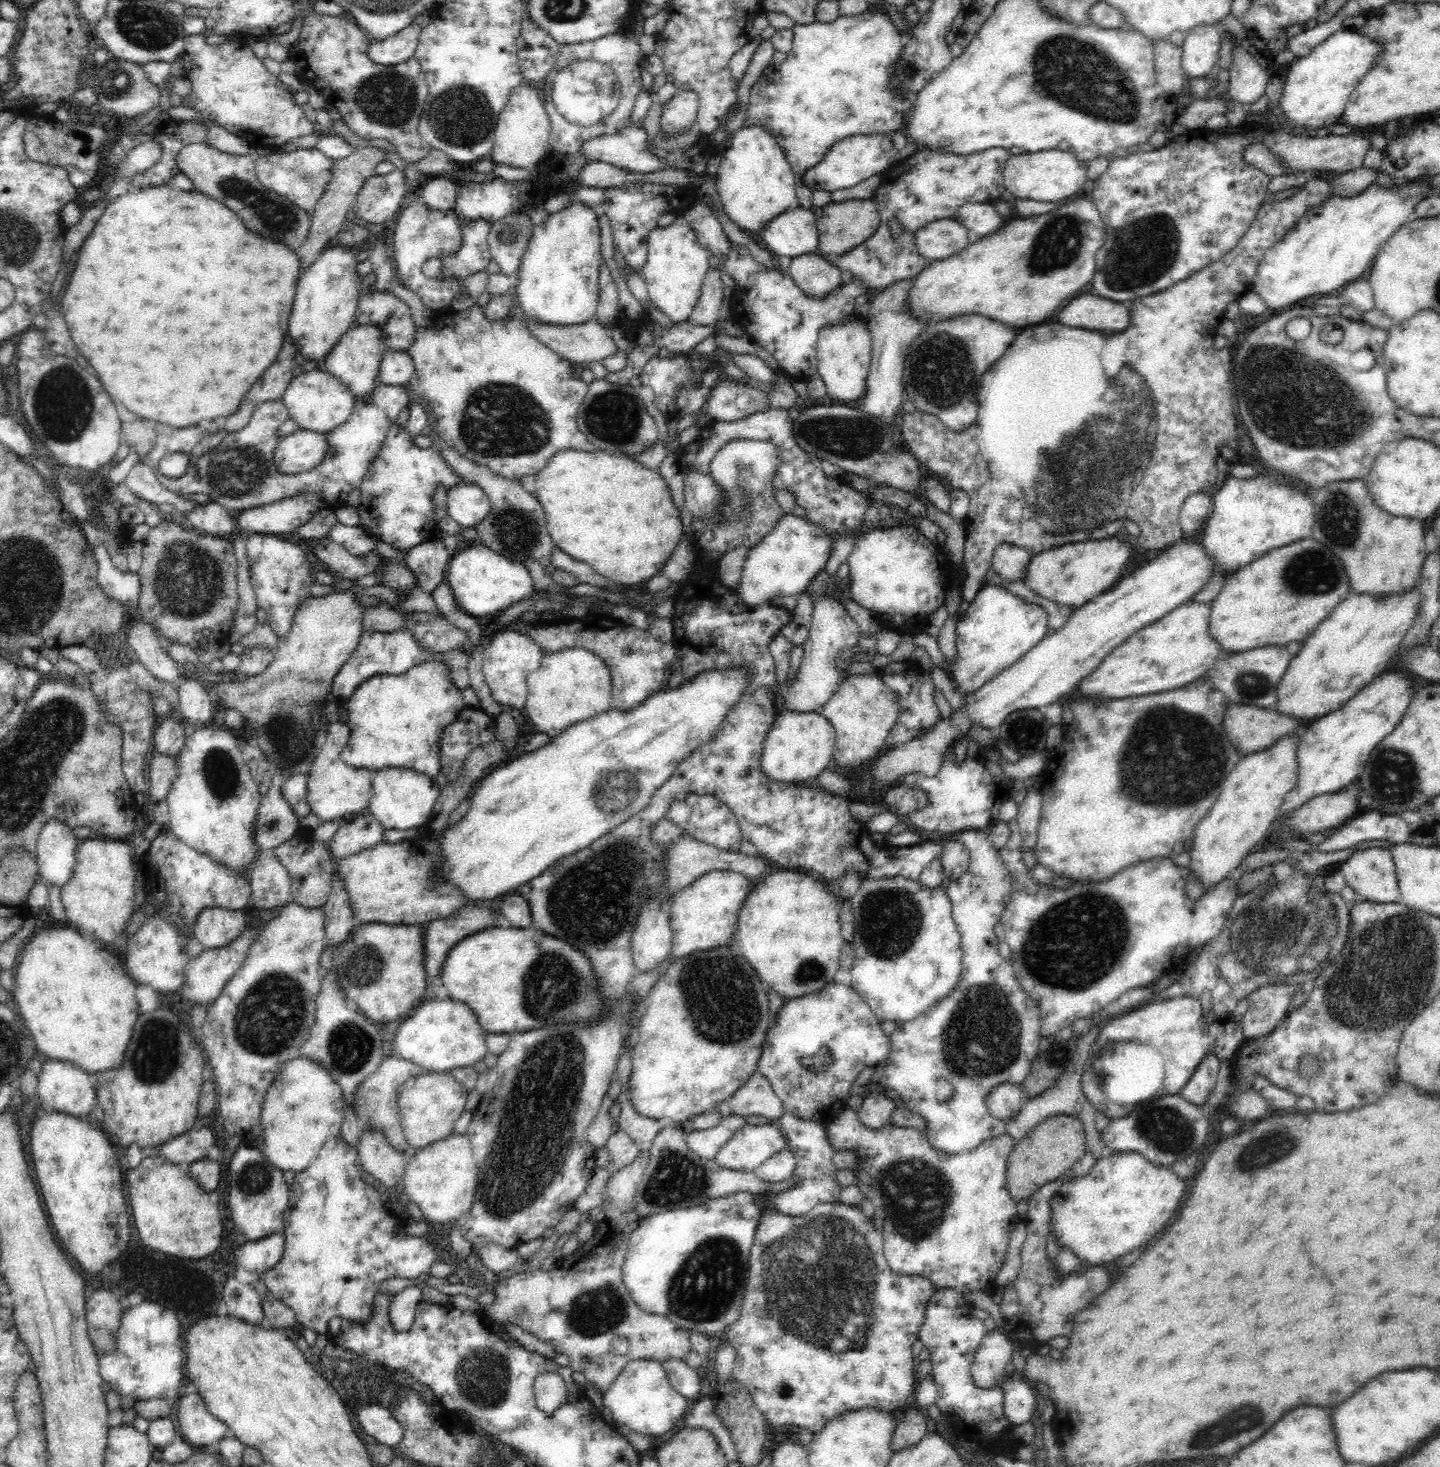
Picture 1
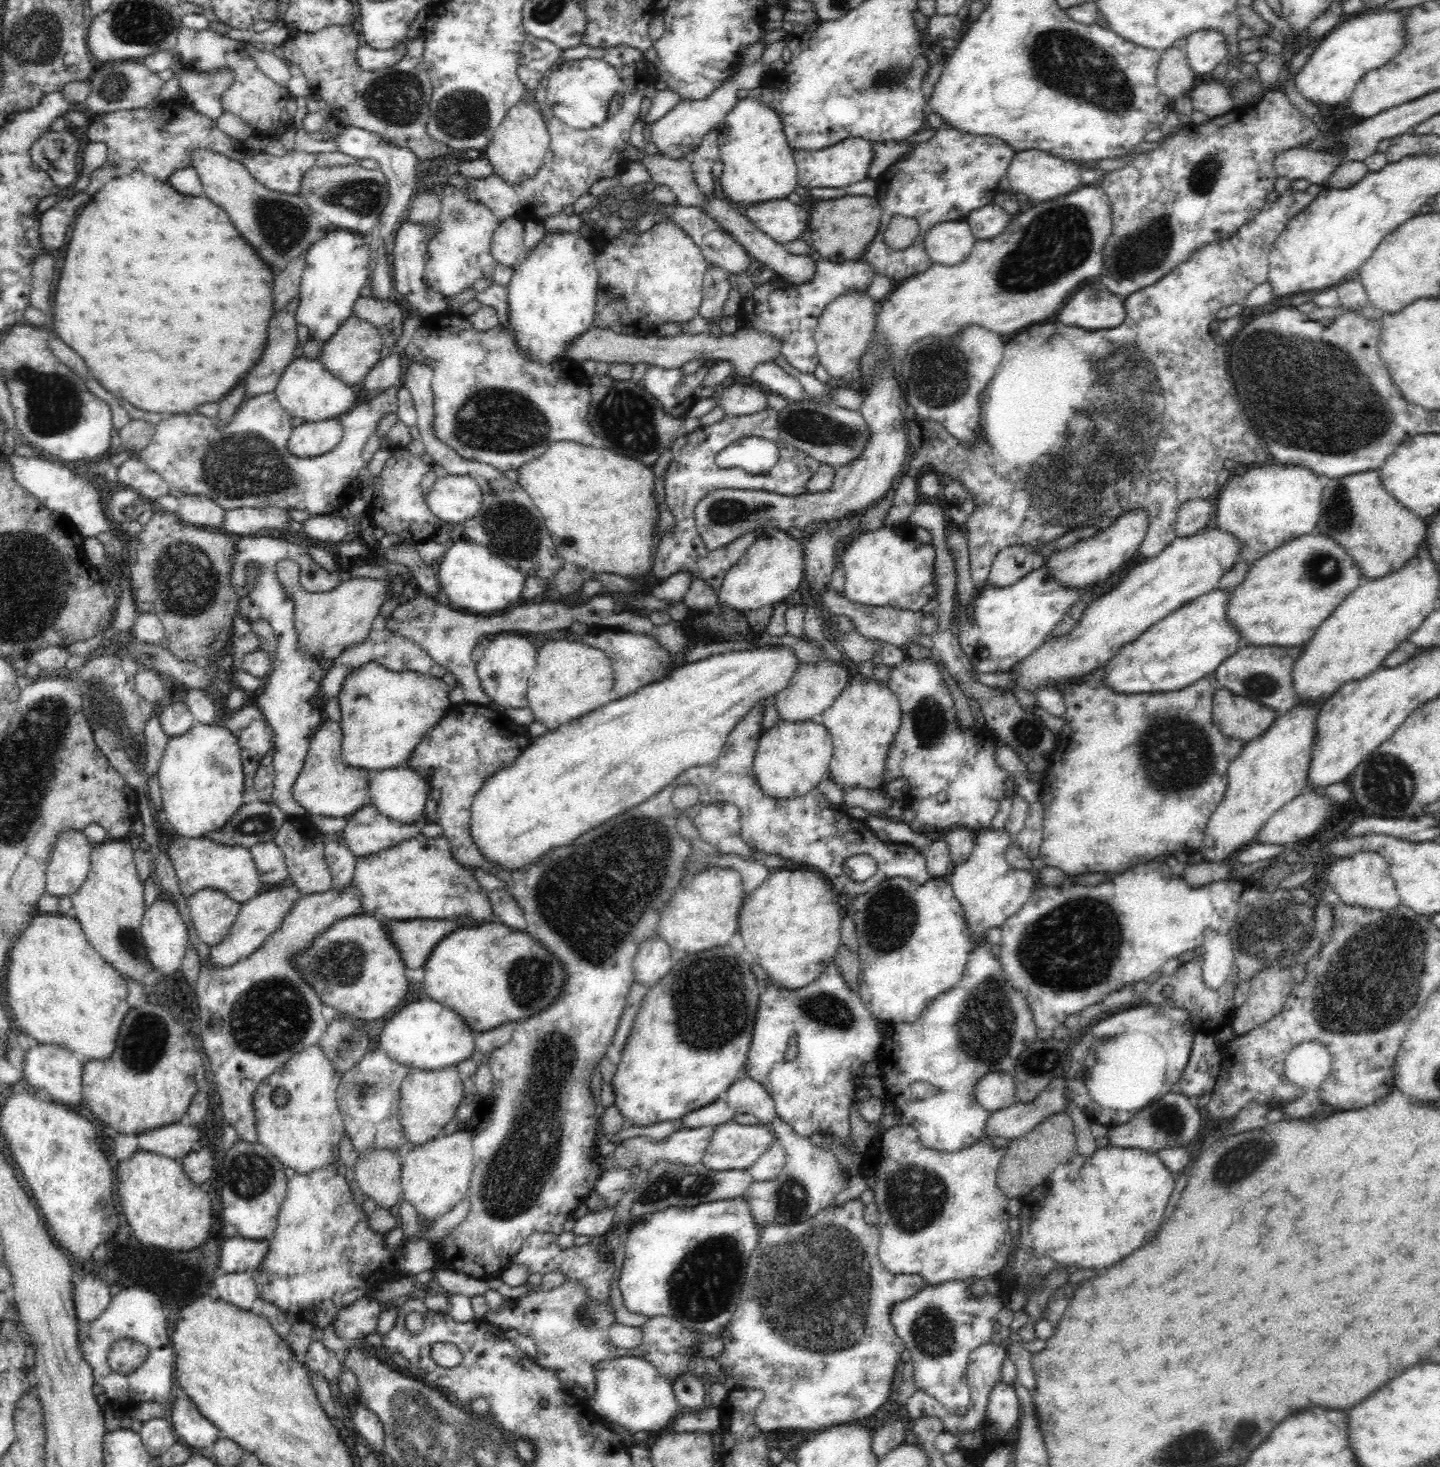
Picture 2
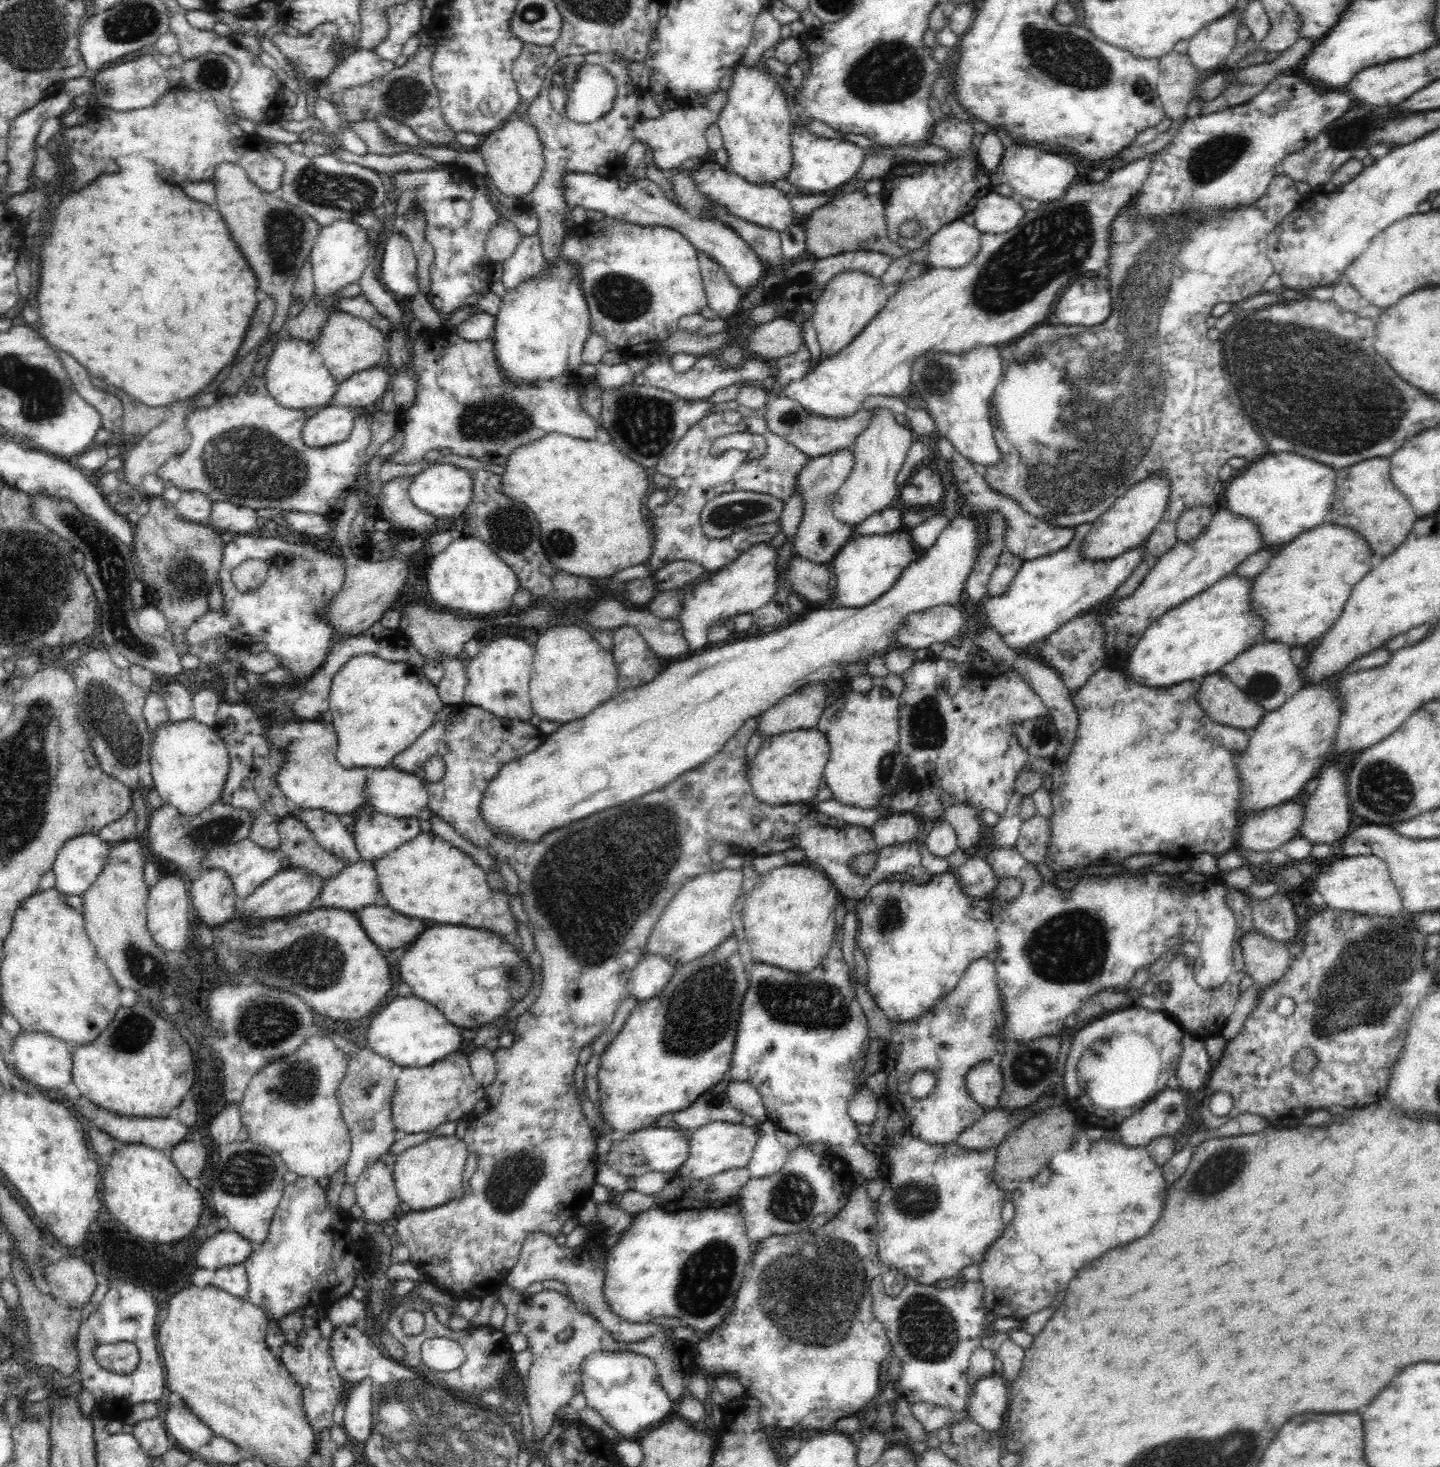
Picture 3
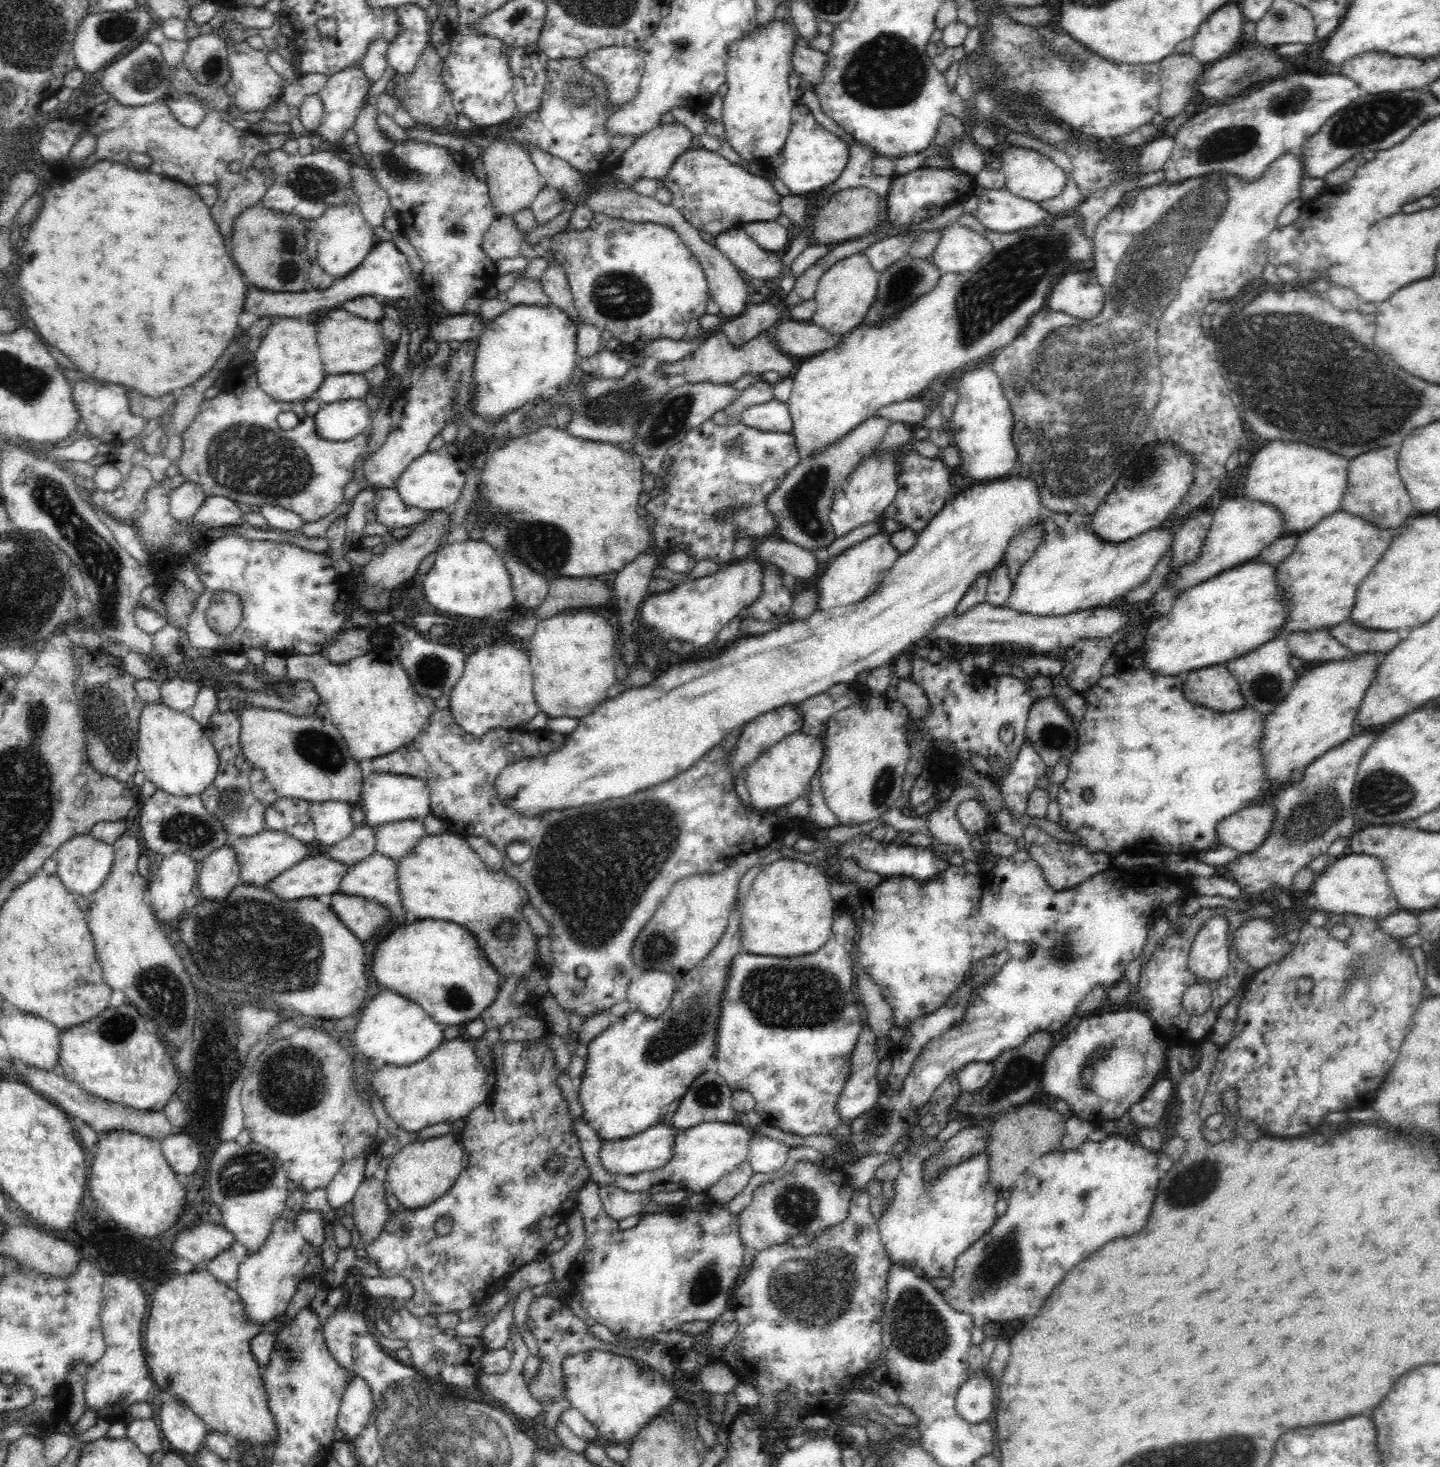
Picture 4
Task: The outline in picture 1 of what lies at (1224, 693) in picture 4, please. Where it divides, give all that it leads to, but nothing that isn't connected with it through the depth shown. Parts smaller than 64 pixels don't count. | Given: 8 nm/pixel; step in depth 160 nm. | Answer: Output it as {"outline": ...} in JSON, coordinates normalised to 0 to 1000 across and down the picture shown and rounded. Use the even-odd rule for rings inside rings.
{"outline":[[[853,478],[851,480],[851,485],[849,487],[849,497],[850,497],[850,500],[851,500],[853,504],[859,510],[862,516],[883,509],[889,502],[896,500],[896,499],[901,499],[901,495],[905,494],[905,492],[897,488],[893,488],[888,484],[885,485],[881,483],[867,480],[858,480]]]}

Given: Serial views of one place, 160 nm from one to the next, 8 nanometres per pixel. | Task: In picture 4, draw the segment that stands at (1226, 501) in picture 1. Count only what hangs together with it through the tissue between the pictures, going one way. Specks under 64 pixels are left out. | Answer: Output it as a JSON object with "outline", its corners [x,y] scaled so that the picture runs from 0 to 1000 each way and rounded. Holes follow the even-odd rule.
{"outline":[[[882,300],[878,301],[866,316],[864,338],[888,346],[892,352],[894,364],[908,362],[917,354],[932,347],[933,338],[936,331],[936,316],[937,313],[934,311],[922,308],[919,305],[903,301]]]}

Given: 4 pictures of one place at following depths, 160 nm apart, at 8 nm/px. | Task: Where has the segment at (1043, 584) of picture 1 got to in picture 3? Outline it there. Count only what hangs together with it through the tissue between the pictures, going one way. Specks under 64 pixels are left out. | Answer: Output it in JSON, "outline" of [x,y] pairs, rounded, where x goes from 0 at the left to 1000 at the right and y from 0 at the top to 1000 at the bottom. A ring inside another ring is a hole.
{"outline":[[[805,322],[797,323],[796,326],[788,329],[764,354],[758,357],[758,361],[751,371],[752,379],[757,382],[769,382],[784,374],[793,372],[807,354],[808,349],[811,348],[813,332],[812,324]]]}

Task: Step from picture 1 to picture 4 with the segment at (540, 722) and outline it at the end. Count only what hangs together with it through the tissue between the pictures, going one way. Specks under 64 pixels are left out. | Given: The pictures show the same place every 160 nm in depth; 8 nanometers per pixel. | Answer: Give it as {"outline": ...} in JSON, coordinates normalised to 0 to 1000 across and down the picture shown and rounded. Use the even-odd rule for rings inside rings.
{"outline":[[[395,415],[385,420],[375,422],[371,432],[365,438],[367,450],[369,455],[370,471],[374,484],[383,489],[398,488],[404,489],[410,487],[416,479],[422,476],[428,470],[426,461],[426,447],[430,446],[430,431],[426,429],[420,421],[415,417],[404,417],[403,415]]]}

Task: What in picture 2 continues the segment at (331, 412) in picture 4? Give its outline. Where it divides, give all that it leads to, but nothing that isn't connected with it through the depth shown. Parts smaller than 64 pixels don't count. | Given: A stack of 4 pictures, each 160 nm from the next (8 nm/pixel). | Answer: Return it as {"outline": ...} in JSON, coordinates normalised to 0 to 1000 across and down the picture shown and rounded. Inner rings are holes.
{"outline":[[[235,284],[225,285],[219,288],[211,288],[203,291],[200,303],[203,309],[211,311],[222,311],[232,305],[238,298],[238,292]]]}

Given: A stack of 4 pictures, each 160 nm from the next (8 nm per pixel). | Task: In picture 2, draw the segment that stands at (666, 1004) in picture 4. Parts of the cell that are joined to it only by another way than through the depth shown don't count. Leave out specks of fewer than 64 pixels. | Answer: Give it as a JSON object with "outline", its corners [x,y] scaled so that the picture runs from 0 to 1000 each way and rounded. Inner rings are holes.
{"outline":[[[454,638],[442,646],[439,660],[440,669],[451,673],[463,665],[467,658],[465,644]]]}

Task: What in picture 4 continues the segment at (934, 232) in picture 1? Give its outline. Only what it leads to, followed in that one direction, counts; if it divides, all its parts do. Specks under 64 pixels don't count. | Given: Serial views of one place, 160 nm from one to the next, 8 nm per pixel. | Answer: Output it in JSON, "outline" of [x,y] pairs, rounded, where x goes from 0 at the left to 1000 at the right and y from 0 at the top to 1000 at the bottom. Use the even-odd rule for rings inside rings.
{"outline":[[[672,154],[656,155],[646,177],[654,186],[674,185],[689,170],[689,166]]]}

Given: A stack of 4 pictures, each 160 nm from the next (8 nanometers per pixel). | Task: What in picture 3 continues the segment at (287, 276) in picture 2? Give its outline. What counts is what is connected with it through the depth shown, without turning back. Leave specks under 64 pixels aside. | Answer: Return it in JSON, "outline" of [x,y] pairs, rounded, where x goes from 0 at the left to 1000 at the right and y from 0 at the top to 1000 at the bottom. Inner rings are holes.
{"outline":[[[186,201],[181,206],[178,206],[178,213],[176,213],[176,215],[175,215],[175,221],[174,221],[174,224],[172,224],[169,232],[168,232],[168,236],[167,236],[163,247],[167,247],[169,243],[177,237],[179,237],[179,236],[183,233],[190,214],[190,202]]]}

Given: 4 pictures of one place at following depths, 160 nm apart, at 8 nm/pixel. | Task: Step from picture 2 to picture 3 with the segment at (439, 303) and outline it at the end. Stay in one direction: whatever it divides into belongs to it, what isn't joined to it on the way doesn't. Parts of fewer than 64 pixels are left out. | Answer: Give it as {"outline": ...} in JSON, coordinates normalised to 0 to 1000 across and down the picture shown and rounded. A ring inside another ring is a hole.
{"outline":[[[274,158],[267,164],[264,183],[261,189],[276,203],[291,198],[289,174],[283,162],[278,158]]]}

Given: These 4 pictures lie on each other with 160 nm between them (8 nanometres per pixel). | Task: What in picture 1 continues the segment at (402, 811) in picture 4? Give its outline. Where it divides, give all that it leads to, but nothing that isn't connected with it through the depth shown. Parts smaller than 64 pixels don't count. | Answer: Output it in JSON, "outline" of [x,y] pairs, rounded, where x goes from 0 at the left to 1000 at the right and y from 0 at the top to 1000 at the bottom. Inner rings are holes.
{"outline":[[[272,523],[258,526],[258,530],[259,539],[255,550],[267,564],[283,566],[283,564],[296,564],[300,556],[300,549],[306,540],[296,527]]]}

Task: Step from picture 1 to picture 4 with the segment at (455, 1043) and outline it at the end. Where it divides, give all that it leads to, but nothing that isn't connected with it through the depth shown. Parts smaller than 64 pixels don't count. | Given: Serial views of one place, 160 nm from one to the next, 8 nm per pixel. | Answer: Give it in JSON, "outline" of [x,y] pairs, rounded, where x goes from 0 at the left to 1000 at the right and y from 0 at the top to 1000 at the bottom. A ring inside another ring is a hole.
{"outline":[[[265,675],[251,686],[251,694],[246,703],[246,713],[256,720],[258,725],[274,725],[284,727],[297,721],[307,710],[310,699],[303,698],[294,688],[278,678]]]}

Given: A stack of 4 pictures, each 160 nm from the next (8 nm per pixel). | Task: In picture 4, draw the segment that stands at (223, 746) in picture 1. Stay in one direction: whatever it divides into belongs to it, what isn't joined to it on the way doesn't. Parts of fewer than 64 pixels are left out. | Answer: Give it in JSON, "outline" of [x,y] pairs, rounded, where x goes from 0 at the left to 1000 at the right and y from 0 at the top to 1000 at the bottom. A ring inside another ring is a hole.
{"outline":[[[113,477],[100,478],[96,494],[94,515],[96,525],[100,527],[101,532],[124,543],[139,542],[143,536],[147,534],[151,526],[151,513],[142,500],[142,496],[132,487],[124,485]]]}

